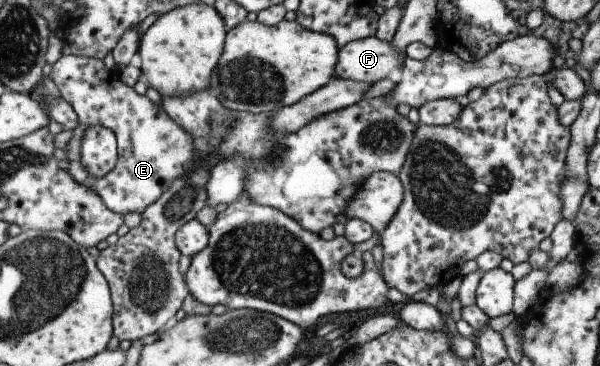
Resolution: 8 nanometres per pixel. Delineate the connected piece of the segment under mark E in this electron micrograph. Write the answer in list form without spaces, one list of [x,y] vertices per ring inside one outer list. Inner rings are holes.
[[[61,55],[51,66],[50,79],[60,92],[61,99],[69,105],[76,114],[77,126],[73,136],[66,144],[66,160],[69,168],[66,170],[76,183],[95,190],[103,204],[113,212],[124,215],[127,212],[141,214],[152,202],[155,202],[164,190],[179,177],[188,172],[192,166],[194,150],[192,136],[183,130],[163,112],[163,109],[153,103],[146,95],[135,93],[133,87],[125,85],[118,76],[118,71],[107,70],[101,59],[92,59],[81,55]],[[99,125],[111,130],[116,138],[116,155],[114,167],[101,178],[91,178],[86,168],[80,163],[80,144],[82,133],[87,127]]]

